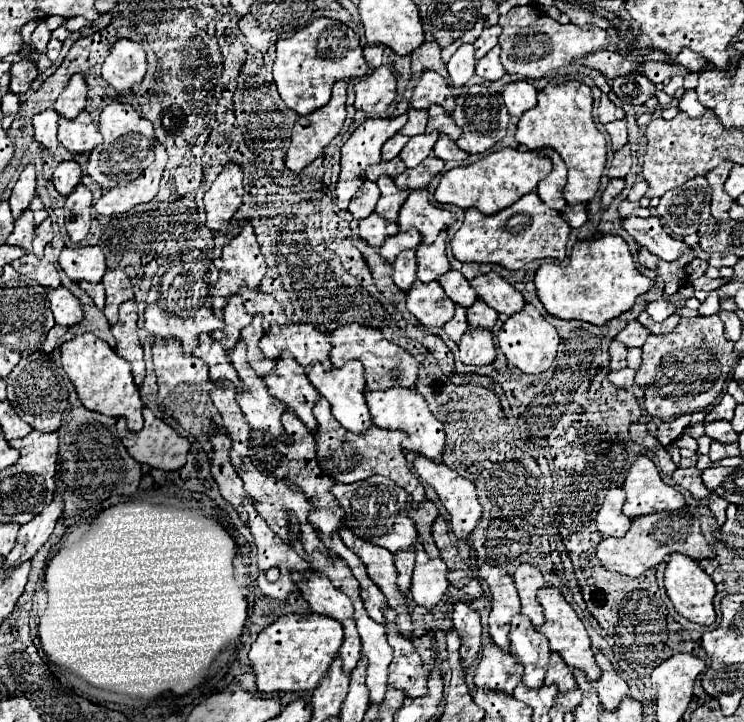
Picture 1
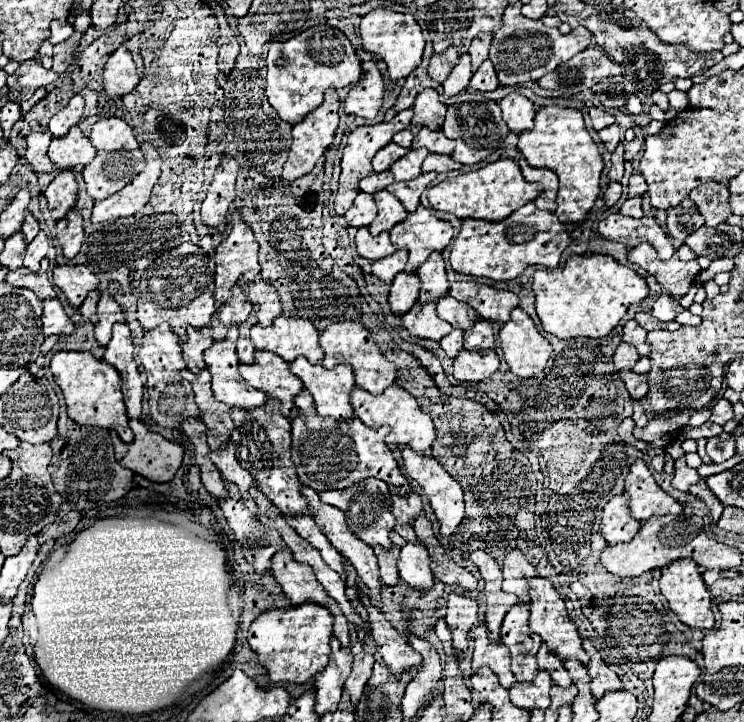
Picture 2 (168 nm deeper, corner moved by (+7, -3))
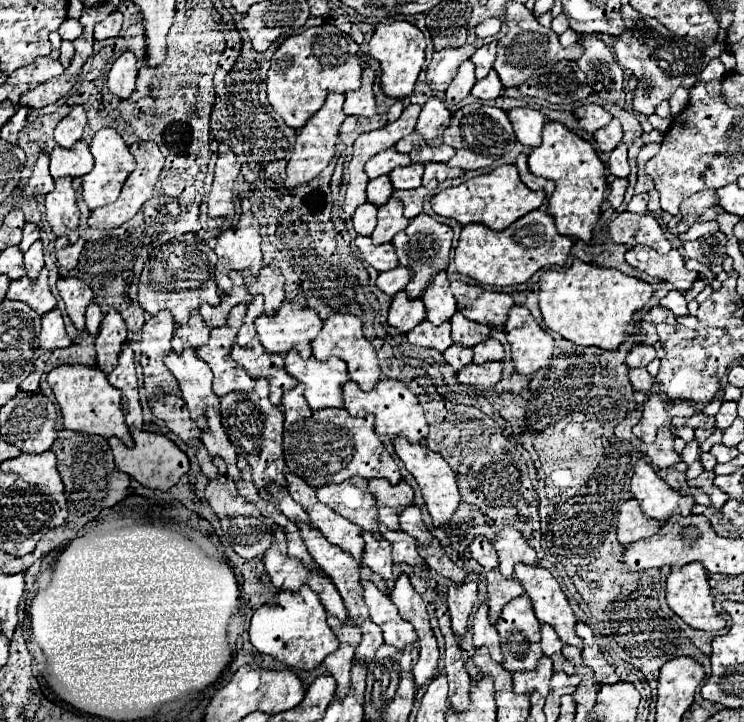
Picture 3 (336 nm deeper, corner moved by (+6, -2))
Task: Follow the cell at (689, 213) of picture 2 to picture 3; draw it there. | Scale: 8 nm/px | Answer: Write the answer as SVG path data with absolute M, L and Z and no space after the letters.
M699 218L691 227L689 227L689 231L679 233L677 237L679 237L681 243L687 243L687 241L699 237L699 235L713 235L713 233L716 233L717 231L719 231L719 226L716 221L702 221Z

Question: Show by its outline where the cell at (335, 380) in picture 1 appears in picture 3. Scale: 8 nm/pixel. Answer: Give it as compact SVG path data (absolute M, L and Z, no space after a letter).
M291 351L285 355L285 371L305 385L305 399L313 411L343 407L341 389L349 381L349 369L339 357L317 361L315 357L301 359L299 353Z

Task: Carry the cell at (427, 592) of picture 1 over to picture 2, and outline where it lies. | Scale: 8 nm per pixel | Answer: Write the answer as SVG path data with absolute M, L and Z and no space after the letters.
M392 532L390 538L400 548L400 558L398 558L400 578L406 580L412 588L428 590L434 584L434 578L432 578L426 546L422 542L406 542L396 532Z

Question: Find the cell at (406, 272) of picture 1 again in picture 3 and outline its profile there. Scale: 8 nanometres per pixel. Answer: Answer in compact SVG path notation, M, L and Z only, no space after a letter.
M399 291L389 307L389 325L397 327L401 333L411 331L415 325L419 325L419 321L425 319L425 307L423 301L411 299L405 291Z

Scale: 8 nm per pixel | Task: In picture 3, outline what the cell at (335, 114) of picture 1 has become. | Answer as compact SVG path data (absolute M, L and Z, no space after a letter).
M329 93L327 99L325 99L325 105L307 121L307 125L305 125L303 129L299 129L293 155L291 155L289 163L287 163L287 181L285 181L285 185L287 185L289 189L311 181L311 179L313 179L315 175L319 175L319 173L327 167L327 163L331 161L331 157L333 157L333 153L335 153L337 133L339 133L339 127L341 127L343 119L345 119L343 101L345 101L343 95L339 95L339 93Z

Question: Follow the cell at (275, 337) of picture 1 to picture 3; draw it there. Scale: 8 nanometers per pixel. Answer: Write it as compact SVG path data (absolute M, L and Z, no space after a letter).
M283 303L273 317L259 315L255 329L267 353L285 355L289 349L297 349L303 359L309 359L313 355L311 341L317 337L321 323L313 309Z

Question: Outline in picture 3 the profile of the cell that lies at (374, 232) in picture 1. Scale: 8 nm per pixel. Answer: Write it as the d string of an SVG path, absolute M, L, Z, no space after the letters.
M359 235L355 239L355 245L359 247L363 259L375 267L377 271L389 271L395 269L397 263L397 255L395 255L395 247L391 243L383 243L383 245L373 245L371 237L363 237Z

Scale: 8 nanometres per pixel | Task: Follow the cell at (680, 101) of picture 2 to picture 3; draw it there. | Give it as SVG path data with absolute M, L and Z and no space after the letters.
M713 59L701 73L699 73L698 79L700 81L711 81L711 79L723 79L725 77L725 65L719 61L719 59Z

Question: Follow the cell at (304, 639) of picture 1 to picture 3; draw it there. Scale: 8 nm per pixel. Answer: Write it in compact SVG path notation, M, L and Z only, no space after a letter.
M305 585L295 593L279 591L279 595L269 605L259 607L253 613L249 637L251 645L259 653L267 653L291 669L303 671L319 667L327 655L339 649L339 641L327 625L327 613L323 609L323 603L319 601L319 595L307 589Z

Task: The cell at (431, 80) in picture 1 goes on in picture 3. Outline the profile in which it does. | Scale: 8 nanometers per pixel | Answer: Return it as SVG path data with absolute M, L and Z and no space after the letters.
M429 97L421 109L415 129L425 137L427 145L439 145L443 143L443 129L449 125L449 117L451 111L443 105L443 101L439 97Z

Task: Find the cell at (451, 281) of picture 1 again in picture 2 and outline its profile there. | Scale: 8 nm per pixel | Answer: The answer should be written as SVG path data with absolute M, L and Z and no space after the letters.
M444 296L438 302L438 316L452 324L452 328L468 330L480 318L468 304L454 300L452 296Z

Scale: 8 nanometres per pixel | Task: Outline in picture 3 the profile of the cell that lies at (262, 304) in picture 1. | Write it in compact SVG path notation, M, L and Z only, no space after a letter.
M274 265L263 266L255 283L249 287L250 294L263 294L264 307L268 316L275 314L285 299L285 279L279 268Z

